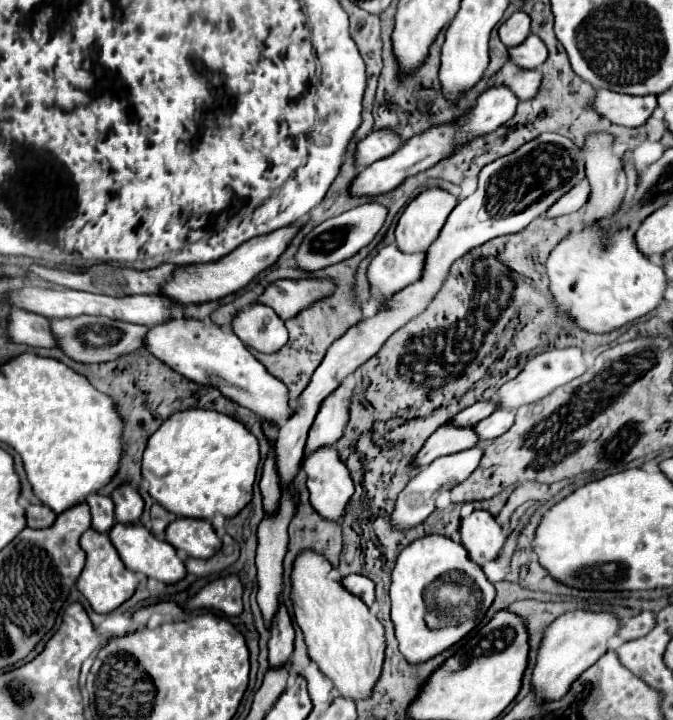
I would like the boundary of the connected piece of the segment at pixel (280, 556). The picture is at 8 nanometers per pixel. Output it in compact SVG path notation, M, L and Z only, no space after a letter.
M282 492L282 498L280 498L280 510L276 516L266 516L258 528L258 556L256 556L256 566L258 566L258 606L262 610L262 616L264 616L264 622L266 626L270 626L270 620L278 608L278 596L280 596L280 590L282 590L282 560L284 560L284 554L286 554L286 546L288 546L288 524L294 516L296 508L294 508L294 502L290 498L290 494Z

